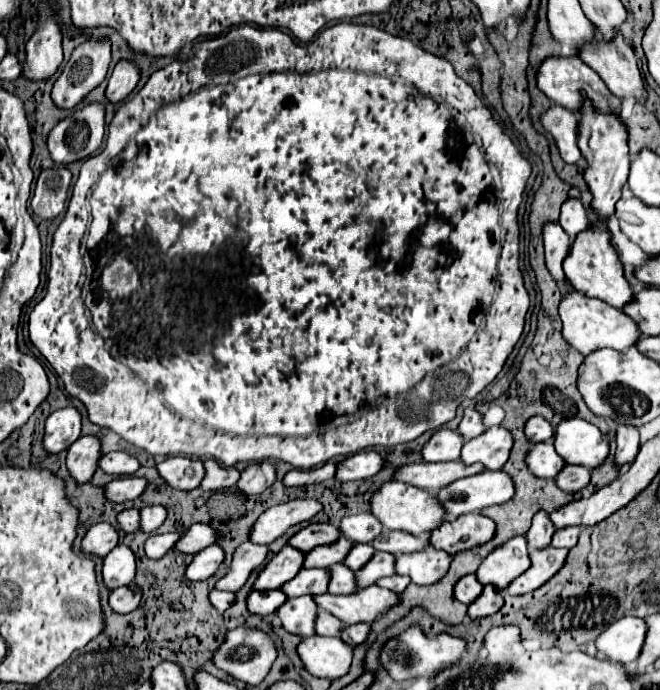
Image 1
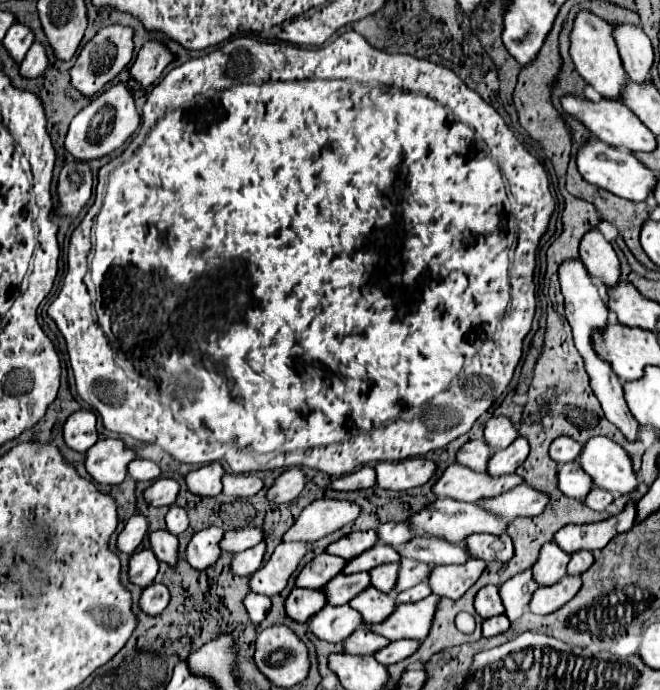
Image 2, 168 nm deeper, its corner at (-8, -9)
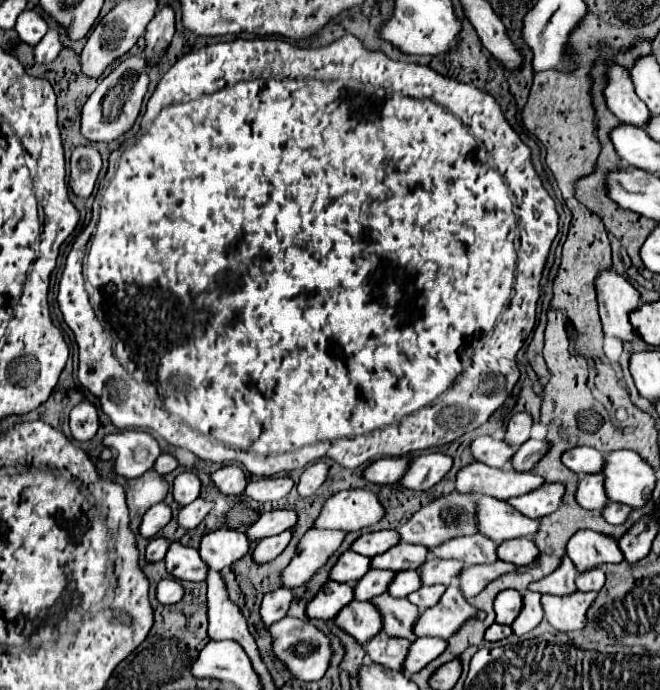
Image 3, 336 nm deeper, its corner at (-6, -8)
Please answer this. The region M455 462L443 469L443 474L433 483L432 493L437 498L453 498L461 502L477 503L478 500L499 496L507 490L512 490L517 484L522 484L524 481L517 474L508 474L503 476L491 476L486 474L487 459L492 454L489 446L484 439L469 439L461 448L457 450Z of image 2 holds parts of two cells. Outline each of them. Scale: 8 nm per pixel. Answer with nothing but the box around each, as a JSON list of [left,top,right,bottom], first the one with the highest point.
[[455,439,492,473],[432,462,524,503]]

